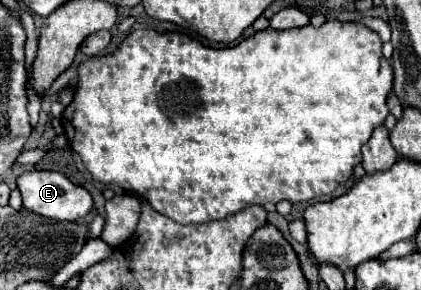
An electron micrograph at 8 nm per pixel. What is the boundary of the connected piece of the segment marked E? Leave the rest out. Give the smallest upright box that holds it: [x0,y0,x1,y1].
[18,171,92,221]

